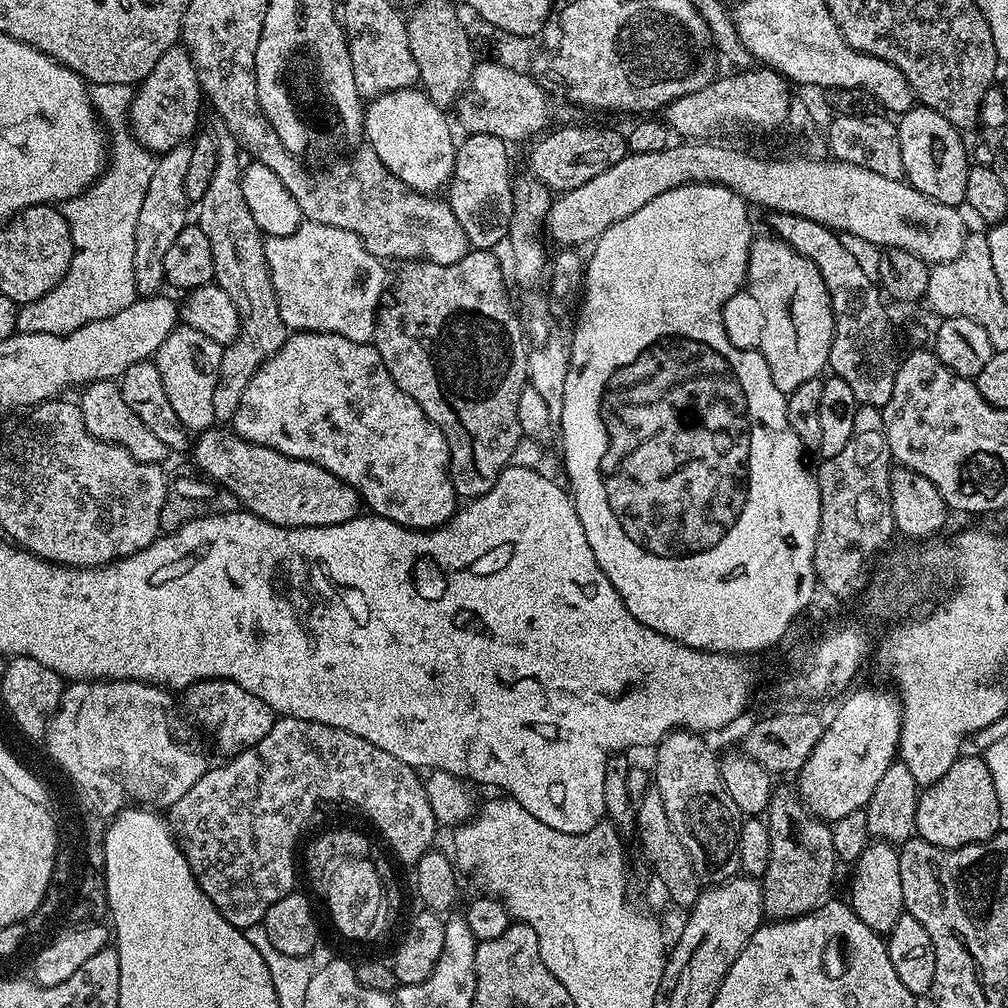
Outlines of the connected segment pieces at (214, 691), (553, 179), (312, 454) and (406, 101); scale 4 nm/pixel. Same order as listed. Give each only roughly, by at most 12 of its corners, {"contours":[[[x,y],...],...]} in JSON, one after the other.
{"contours":[[[199,680],[182,708],[235,754],[270,734],[274,713],[233,680]],[[560,128],[531,145],[531,175],[556,194],[629,155],[612,128]],[[296,332],[230,428],[371,515],[457,515],[446,438],[375,343]],[[418,88],[369,101],[364,136],[416,192],[451,181],[456,138]]]}

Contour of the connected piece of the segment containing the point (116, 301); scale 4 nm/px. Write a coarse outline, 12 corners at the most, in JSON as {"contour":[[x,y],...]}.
{"contour":[[91,85],[110,145],[63,201],[72,261],[17,311],[67,336],[138,299],[134,230],[157,157],[132,135],[133,85]]}

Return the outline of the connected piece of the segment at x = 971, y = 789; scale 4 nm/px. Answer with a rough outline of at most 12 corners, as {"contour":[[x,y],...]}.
{"contour":[[961,755],[920,792],[915,835],[961,848],[1001,831],[994,778]]}

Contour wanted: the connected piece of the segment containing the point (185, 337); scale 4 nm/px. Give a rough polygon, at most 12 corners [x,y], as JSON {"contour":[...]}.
{"contour":[[177,326],[155,354],[189,433],[217,423],[222,345]]}

